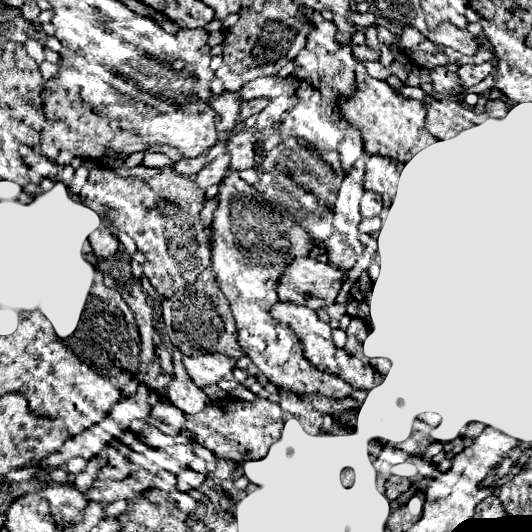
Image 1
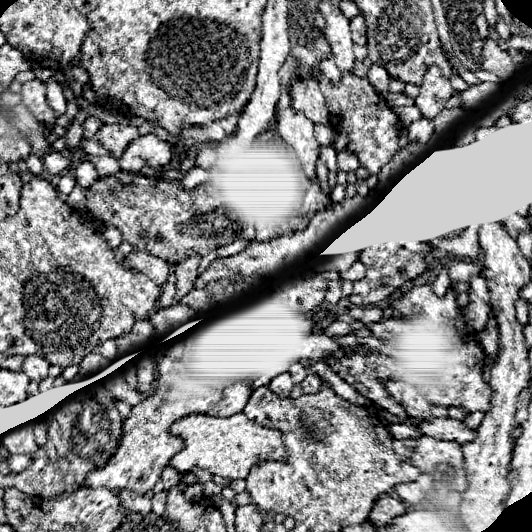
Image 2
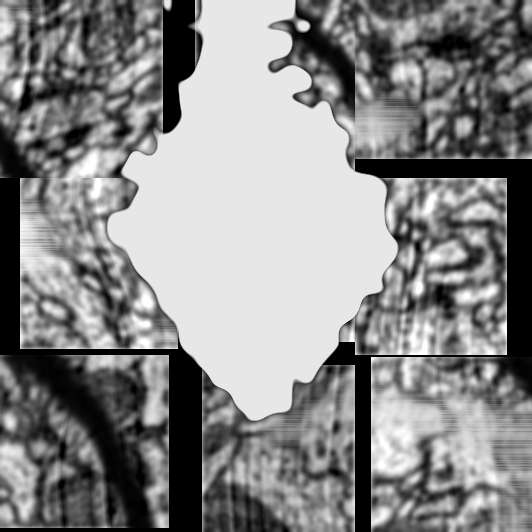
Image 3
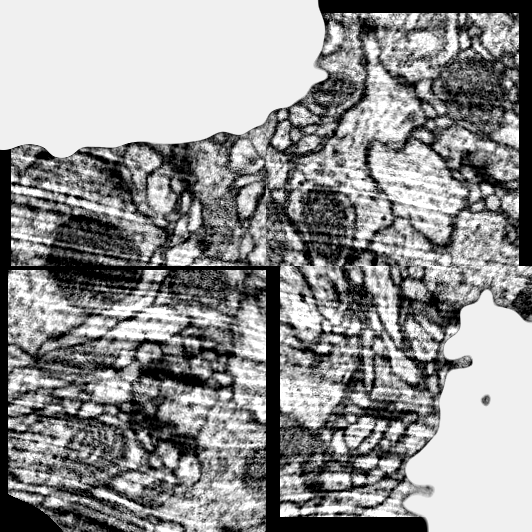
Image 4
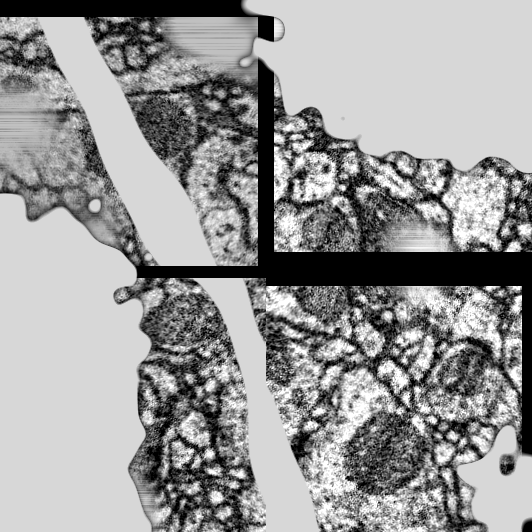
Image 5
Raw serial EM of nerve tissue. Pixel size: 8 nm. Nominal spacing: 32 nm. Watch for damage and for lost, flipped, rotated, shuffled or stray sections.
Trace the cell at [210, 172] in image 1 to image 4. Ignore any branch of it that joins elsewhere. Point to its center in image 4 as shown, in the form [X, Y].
[247, 198]

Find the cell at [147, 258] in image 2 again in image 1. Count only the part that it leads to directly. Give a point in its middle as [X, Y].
[187, 166]

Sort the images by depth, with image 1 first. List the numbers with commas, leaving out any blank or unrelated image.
1, 5, 2, 3, 4

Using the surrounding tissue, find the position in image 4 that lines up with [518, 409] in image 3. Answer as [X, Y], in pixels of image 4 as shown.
[316, 122]

